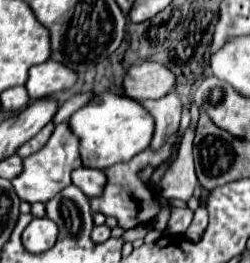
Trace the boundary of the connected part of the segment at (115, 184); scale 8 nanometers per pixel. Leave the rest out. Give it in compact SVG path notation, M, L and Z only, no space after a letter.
M174 135L160 151L156 151L156 153L152 153L150 149L146 149L146 151L142 151L140 155L136 155L130 163L120 163L120 165L114 165L114 167L106 169L106 173L108 173L108 183L106 183L104 193L102 193L100 197L90 199L92 211L94 211L94 213L100 211L100 213L104 213L106 217L116 217L116 219L118 219L118 225L124 227L124 229L132 229L132 227L136 227L136 225L140 225L140 223L152 221L152 219L156 217L156 213L158 213L158 203L156 203L156 199L154 199L152 189L150 189L146 183L142 183L142 181L138 179L138 171L144 169L146 165L158 167L164 159L168 159L170 153L172 153L174 141L176 141L176 135Z

